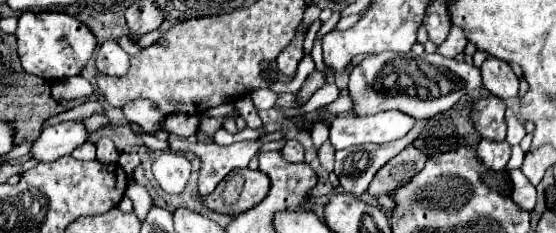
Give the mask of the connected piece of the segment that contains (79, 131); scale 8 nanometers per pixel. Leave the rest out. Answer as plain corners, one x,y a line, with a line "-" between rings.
66,121
50,125
30,147
30,157
38,163
54,163
64,155
70,155
78,145
88,139
88,131
82,121

